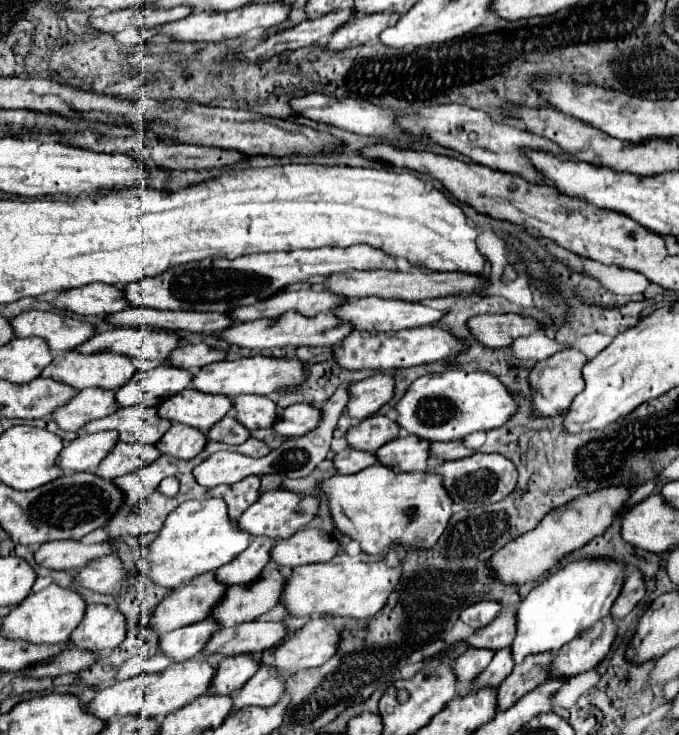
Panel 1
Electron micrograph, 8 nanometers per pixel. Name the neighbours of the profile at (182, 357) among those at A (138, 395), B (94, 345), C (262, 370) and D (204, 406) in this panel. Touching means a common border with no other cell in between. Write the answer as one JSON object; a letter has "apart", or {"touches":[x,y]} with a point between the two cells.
{"A":{"touches":[178,367]},"B":{"touches":[172,351]},"C":{"touches":[209,364]},"D":"apart"}

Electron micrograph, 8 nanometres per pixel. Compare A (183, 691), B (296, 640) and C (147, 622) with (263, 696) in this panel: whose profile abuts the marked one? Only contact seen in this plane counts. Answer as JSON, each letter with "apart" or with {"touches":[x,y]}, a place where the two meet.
{"A":"apart","B":{"touches":[274,667]},"C":"apart"}

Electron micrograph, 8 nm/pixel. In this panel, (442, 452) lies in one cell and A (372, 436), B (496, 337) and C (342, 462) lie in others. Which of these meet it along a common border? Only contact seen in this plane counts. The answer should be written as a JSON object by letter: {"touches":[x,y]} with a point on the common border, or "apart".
{"A":"apart","B":"apart","C":"apart"}

